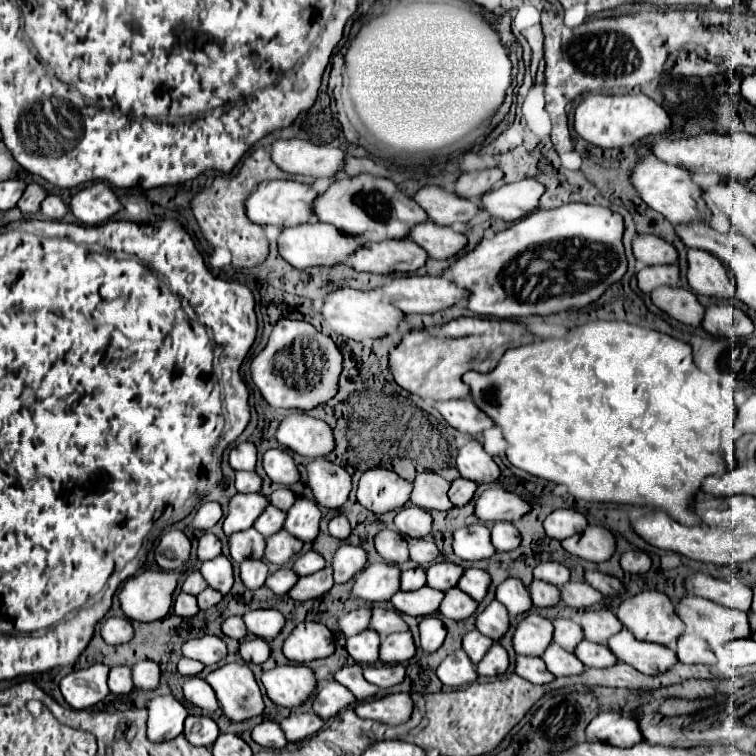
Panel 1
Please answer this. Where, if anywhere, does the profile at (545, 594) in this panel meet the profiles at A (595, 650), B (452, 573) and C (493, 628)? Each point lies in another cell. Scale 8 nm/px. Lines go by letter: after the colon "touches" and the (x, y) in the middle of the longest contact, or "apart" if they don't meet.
A: apart
B: apart
C: apart

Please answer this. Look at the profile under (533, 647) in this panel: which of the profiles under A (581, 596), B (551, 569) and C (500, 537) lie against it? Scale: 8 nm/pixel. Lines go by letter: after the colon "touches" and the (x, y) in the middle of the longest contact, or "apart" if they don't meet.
A: apart
B: apart
C: apart

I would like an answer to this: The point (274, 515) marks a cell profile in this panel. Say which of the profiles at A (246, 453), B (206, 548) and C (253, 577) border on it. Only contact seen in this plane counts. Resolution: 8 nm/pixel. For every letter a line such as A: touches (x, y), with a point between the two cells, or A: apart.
A: apart
B: apart
C: apart

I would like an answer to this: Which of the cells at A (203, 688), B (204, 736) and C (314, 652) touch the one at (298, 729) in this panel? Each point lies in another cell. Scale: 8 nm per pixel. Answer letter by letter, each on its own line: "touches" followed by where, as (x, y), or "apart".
A: apart
B: apart
C: apart

